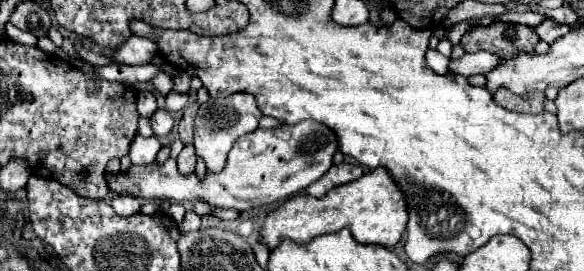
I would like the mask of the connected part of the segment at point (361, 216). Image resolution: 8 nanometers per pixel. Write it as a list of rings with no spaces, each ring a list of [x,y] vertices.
[[[378,166],[376,170],[368,170],[356,182],[330,190],[322,198],[314,198],[308,194],[292,196],[278,210],[268,214],[260,230],[260,238],[268,244],[268,248],[274,248],[278,246],[280,236],[286,236],[294,242],[308,242],[314,236],[350,228],[352,236],[358,242],[390,248],[398,244],[398,240],[402,238],[406,222],[408,222],[408,206],[404,202],[404,192],[396,186],[396,182],[392,182],[388,170]]]

